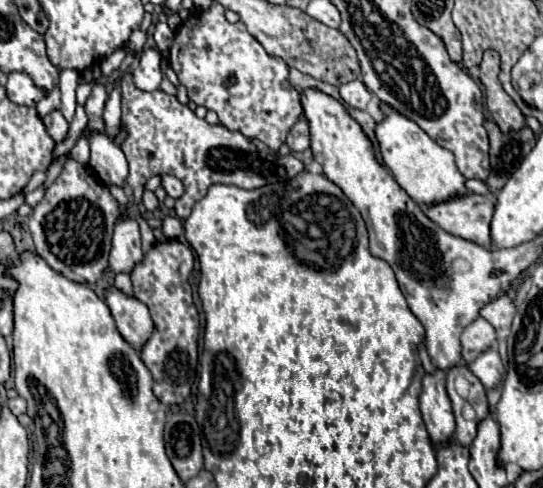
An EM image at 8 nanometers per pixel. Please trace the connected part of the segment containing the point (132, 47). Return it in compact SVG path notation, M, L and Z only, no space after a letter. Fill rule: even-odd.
M139 29L133 31L131 37L129 37L129 47L127 47L127 51L133 51L133 53L137 55L137 53L143 51L143 45L145 45L145 33L139 31Z

